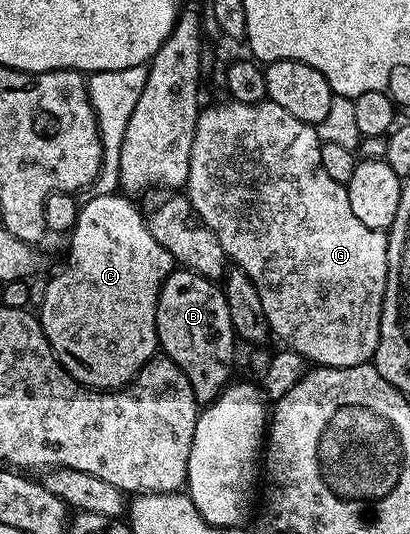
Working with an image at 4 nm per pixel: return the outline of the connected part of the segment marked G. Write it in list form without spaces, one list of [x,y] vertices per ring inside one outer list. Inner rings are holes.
[[[271,101],[263,103],[216,103],[213,107],[205,106],[200,112],[194,129],[194,145],[190,153],[190,173],[186,184],[186,194],[192,207],[198,213],[200,221],[216,234],[222,241],[222,249],[235,266],[241,267],[250,277],[250,281],[258,289],[258,297],[262,301],[262,309],[266,313],[271,334],[285,339],[287,346],[303,355],[309,364],[322,367],[353,367],[359,363],[367,363],[375,356],[376,346],[380,340],[380,314],[386,293],[386,273],[388,262],[388,236],[383,231],[370,229],[370,225],[362,225],[358,217],[354,217],[354,209],[350,209],[350,197],[345,184],[334,181],[326,169],[322,169],[320,156],[320,135],[311,123],[298,121],[298,117],[286,113],[282,105],[274,105]]]

